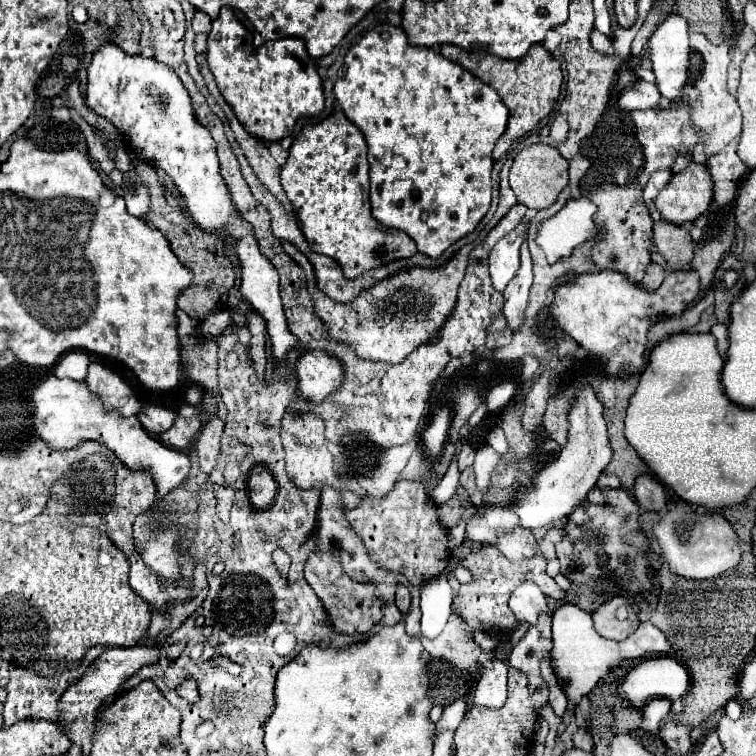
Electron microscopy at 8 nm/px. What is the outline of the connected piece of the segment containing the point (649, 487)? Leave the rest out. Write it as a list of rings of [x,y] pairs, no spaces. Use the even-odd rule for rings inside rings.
[[[650,473],[638,475],[634,483],[634,499],[644,511],[662,511],[666,505],[664,485]]]

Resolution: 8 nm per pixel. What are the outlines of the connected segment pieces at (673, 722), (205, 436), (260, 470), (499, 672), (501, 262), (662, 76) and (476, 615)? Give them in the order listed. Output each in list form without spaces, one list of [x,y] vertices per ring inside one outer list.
[[[670,717],[664,723],[664,727],[660,729],[660,737],[670,747],[670,751],[674,751],[678,755],[684,755],[684,753],[690,753],[690,749],[692,749],[690,731],[692,729],[688,725],[680,725],[678,719],[672,719]]]
[[[212,417],[208,423],[202,425],[200,429],[200,435],[194,443],[196,447],[196,455],[198,455],[198,461],[200,461],[200,469],[204,473],[210,473],[216,465],[216,457],[218,457],[218,443],[220,443],[220,437],[222,437],[222,431],[224,431],[224,423],[220,421],[220,417]]]
[[[256,467],[248,477],[248,491],[250,491],[252,505],[256,509],[262,509],[272,503],[274,493],[276,493],[276,483],[264,467]]]
[[[494,661],[490,669],[480,671],[480,679],[474,687],[472,701],[486,707],[502,707],[506,701],[508,669],[504,661]]]
[[[522,219],[520,225],[514,231],[510,231],[506,237],[502,237],[490,253],[490,259],[488,259],[490,277],[498,291],[504,291],[504,287],[510,283],[510,279],[520,269],[520,245],[526,239],[528,223],[530,223],[528,219]]]
[[[670,15],[650,37],[650,59],[658,91],[664,99],[676,101],[688,79],[688,23]]]
[[[484,545],[476,553],[470,553],[462,561],[462,565],[466,565],[472,571],[474,581],[468,585],[461,585],[458,596],[454,599],[454,607],[465,624],[468,625],[468,633],[474,633],[478,629],[504,631],[516,627],[517,620],[508,606],[508,601],[514,587],[524,579],[534,581],[542,589],[542,593],[552,597],[554,601],[562,601],[566,595],[556,585],[556,581],[546,573],[546,559],[544,557],[532,557],[528,561],[508,561],[506,557],[502,557],[502,553],[496,547]]]

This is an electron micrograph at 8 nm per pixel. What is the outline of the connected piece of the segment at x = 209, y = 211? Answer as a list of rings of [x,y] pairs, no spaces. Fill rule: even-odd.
[[[106,45],[92,55],[92,63],[88,67],[86,105],[106,117],[128,139],[136,153],[144,155],[154,167],[162,169],[172,179],[186,201],[190,219],[200,229],[208,233],[222,233],[232,243],[240,261],[240,293],[266,319],[272,341],[272,357],[280,361],[298,343],[298,339],[286,329],[278,289],[278,271],[268,257],[262,255],[252,225],[246,223],[236,209],[228,185],[220,175],[216,141],[194,117],[192,97],[174,69],[156,59],[126,55],[116,45]]]

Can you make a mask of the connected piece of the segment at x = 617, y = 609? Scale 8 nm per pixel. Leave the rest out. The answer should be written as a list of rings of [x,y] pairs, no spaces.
[[[616,595],[616,597],[608,599],[606,603],[602,603],[592,613],[592,619],[594,619],[596,631],[602,637],[614,639],[614,641],[624,641],[640,625],[636,611],[628,603],[628,599],[622,597],[622,595]]]

